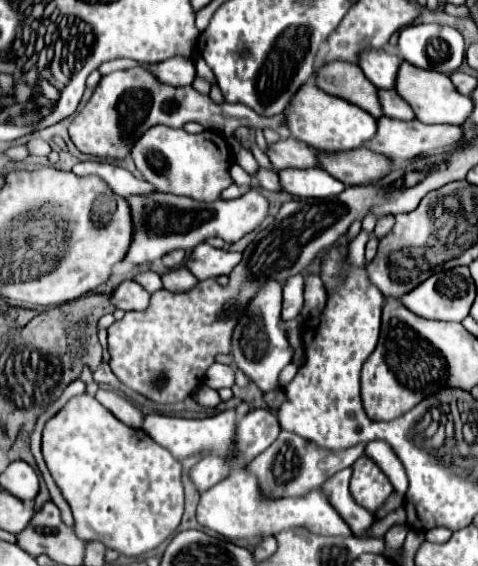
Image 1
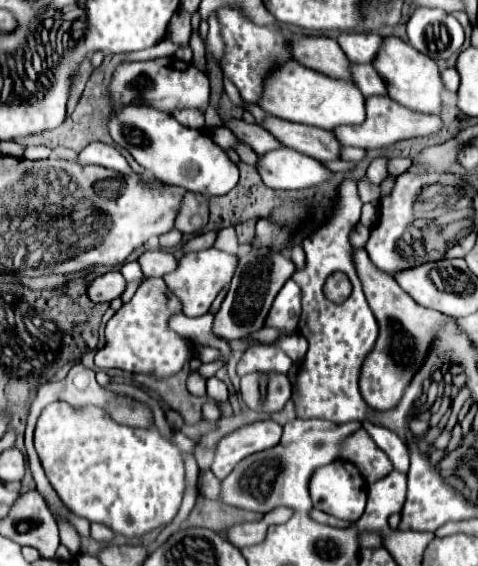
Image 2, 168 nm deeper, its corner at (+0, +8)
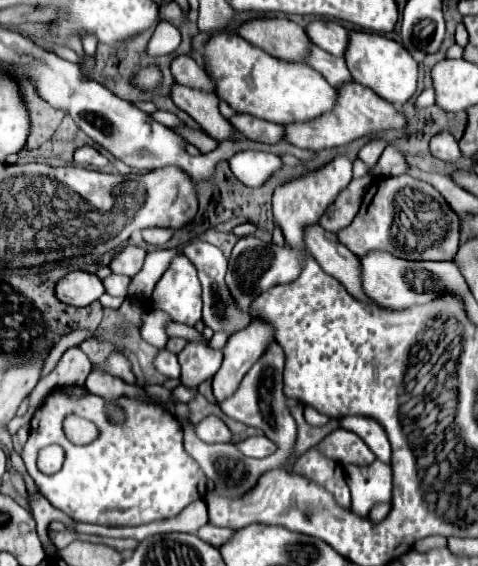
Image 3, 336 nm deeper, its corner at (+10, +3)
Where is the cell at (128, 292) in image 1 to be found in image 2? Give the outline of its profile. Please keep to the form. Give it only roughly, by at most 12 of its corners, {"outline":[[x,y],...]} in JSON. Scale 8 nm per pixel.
{"outline":[[117,269],[91,281],[91,301],[113,301],[127,289]]}

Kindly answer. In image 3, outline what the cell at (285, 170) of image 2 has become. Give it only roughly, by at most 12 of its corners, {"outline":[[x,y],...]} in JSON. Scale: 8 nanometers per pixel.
{"outline":[[241,150],[229,160],[245,186],[261,186],[281,168],[281,158],[263,150]]}

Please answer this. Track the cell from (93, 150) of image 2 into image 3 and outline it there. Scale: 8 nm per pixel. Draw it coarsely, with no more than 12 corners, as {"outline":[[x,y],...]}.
{"outline":[[93,146],[75,150],[75,164],[87,168],[103,168],[107,160],[99,160]]}

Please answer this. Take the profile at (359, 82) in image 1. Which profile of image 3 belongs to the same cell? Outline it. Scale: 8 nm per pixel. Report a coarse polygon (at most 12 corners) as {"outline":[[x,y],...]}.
{"outline":[[255,18],[237,34],[267,54],[303,62],[311,44],[289,18]]}

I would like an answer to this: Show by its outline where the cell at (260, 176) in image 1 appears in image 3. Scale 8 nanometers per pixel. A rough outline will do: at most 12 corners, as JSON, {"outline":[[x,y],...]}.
{"outline":[[177,126],[173,132],[197,146],[211,152],[217,142],[203,130]]}

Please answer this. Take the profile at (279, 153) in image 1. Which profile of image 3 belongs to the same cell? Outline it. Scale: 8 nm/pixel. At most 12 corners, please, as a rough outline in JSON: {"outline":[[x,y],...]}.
{"outline":[[175,82],[171,100],[217,142],[233,126],[217,108],[217,94]]}

